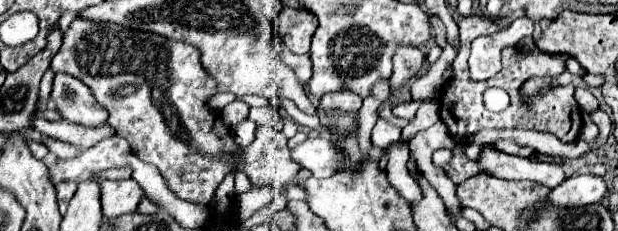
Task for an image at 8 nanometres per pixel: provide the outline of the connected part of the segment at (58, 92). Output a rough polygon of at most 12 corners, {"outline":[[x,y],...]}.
{"outline":[[55,75],[51,97],[67,121],[99,127],[105,109],[89,87]]}

